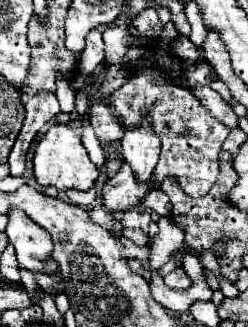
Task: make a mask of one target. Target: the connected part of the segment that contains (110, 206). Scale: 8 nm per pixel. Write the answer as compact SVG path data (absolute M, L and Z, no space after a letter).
M122 163L120 171L116 171L114 177L106 179L102 187L102 203L108 211L126 211L128 207L138 205L150 187L150 183L136 183L136 179L132 177L132 169Z

